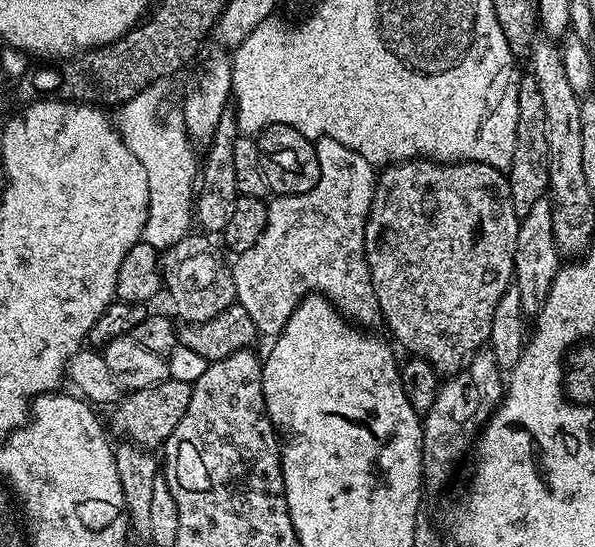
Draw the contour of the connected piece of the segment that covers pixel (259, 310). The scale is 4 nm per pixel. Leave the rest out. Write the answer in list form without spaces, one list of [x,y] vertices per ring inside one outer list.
[[[319,139],[314,148],[320,161],[320,177],[316,185],[308,189],[308,193],[271,198],[266,209],[268,221],[264,233],[260,233],[260,241],[256,241],[252,249],[241,252],[235,258],[238,260],[232,263],[237,306],[248,309],[248,317],[256,321],[256,329],[263,336],[277,337],[288,317],[292,317],[298,308],[298,302],[312,294],[329,299],[347,321],[363,328],[373,328],[370,326],[380,319],[364,249],[364,229],[374,196],[376,168],[373,163],[364,161],[360,153],[348,149],[348,145],[340,145],[340,141]]]

